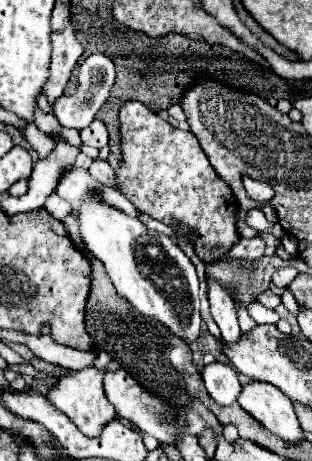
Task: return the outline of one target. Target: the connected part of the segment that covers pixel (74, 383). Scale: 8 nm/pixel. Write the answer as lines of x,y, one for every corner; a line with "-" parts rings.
93,366
83,368
83,370
69,370
63,378
57,380
57,386
53,386
47,392
47,398
71,418
71,422
85,434
85,436
97,436
107,422
115,418
115,410
105,398
103,392
103,376
105,370
97,370

